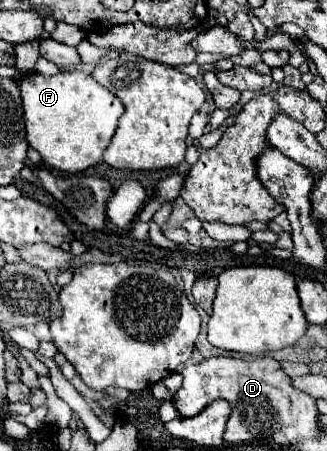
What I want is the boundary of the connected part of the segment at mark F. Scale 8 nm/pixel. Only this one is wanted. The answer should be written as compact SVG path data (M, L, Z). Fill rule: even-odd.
M60 71L52 77L30 73L20 79L18 87L22 93L22 107L26 119L26 141L32 149L36 149L42 155L42 161L48 167L74 175L88 167L94 167L102 159L102 153L116 131L118 119L124 113L124 107L118 97L108 93L92 75L86 75L82 71Z

